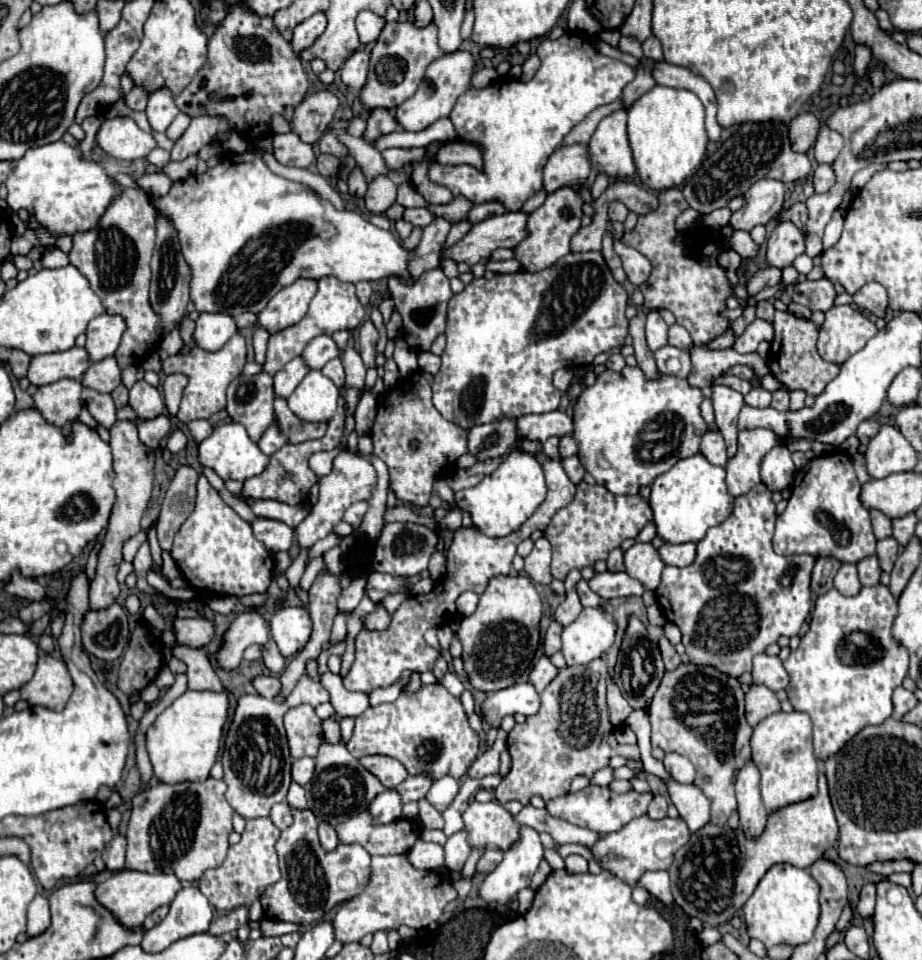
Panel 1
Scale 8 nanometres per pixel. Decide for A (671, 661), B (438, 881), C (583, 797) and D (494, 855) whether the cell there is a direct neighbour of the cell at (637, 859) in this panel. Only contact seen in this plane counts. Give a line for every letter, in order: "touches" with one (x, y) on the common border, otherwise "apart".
A: apart
B: apart
C: touches (625, 825)
D: apart

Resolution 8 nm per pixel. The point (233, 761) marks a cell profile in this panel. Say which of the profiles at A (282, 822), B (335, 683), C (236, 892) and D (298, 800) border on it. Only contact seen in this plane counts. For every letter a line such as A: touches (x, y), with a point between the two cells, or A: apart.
A: touches (273, 805)
B: touches (325, 690)
C: touches (256, 817)
D: touches (287, 790)

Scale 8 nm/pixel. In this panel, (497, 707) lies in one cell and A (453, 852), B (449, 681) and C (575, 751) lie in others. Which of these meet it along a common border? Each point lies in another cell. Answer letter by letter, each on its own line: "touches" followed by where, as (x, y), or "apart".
A: apart
B: apart
C: touches (539, 707)

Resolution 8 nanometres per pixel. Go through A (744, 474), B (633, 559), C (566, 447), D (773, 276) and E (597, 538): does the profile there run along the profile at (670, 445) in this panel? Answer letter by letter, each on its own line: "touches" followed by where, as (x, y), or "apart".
A: apart
B: apart
C: touches (576, 443)
D: apart
E: touches (613, 493)

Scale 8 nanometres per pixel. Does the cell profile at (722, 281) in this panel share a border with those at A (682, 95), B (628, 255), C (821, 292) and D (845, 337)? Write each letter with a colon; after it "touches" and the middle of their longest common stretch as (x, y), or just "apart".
A: touches (669, 187)
B: touches (644, 255)
C: apart
D: apart

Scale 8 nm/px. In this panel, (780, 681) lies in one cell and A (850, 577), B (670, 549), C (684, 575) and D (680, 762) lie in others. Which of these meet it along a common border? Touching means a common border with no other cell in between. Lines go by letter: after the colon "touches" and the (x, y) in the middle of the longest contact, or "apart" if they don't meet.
A: apart
B: apart
C: touches (753, 657)
D: apart

